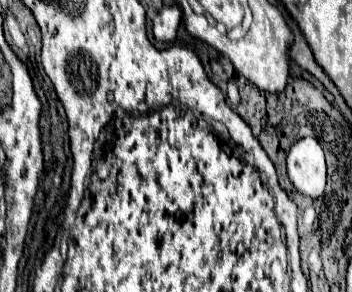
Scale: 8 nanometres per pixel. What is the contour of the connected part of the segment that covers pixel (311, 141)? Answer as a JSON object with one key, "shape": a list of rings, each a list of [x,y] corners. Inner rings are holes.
{"shape":[[[304,137],[288,151],[288,179],[292,185],[312,199],[324,195],[328,171],[322,145],[314,137]]]}

